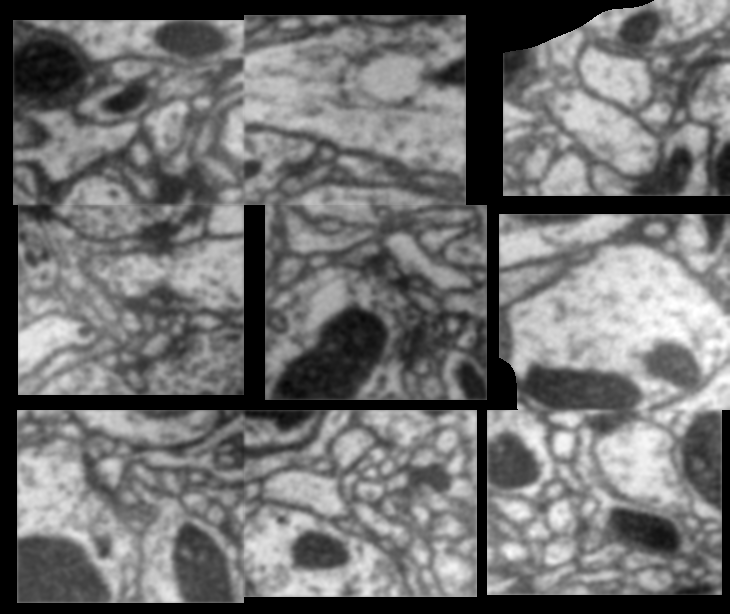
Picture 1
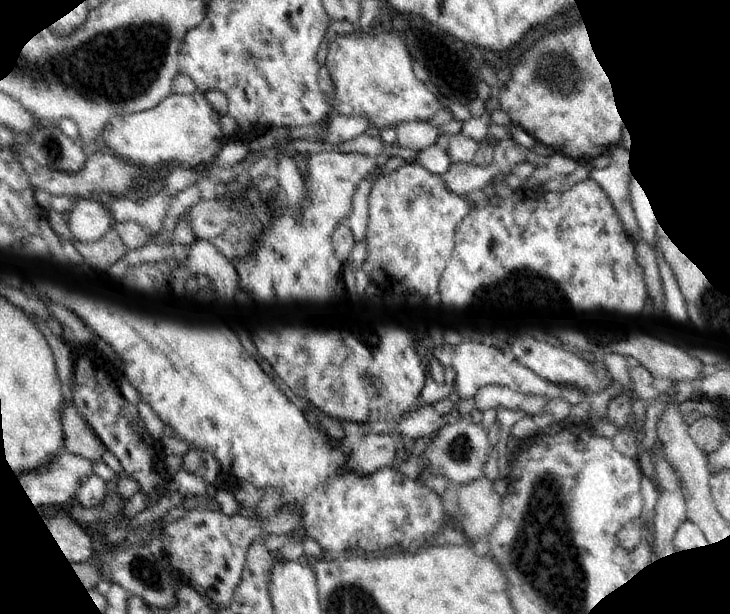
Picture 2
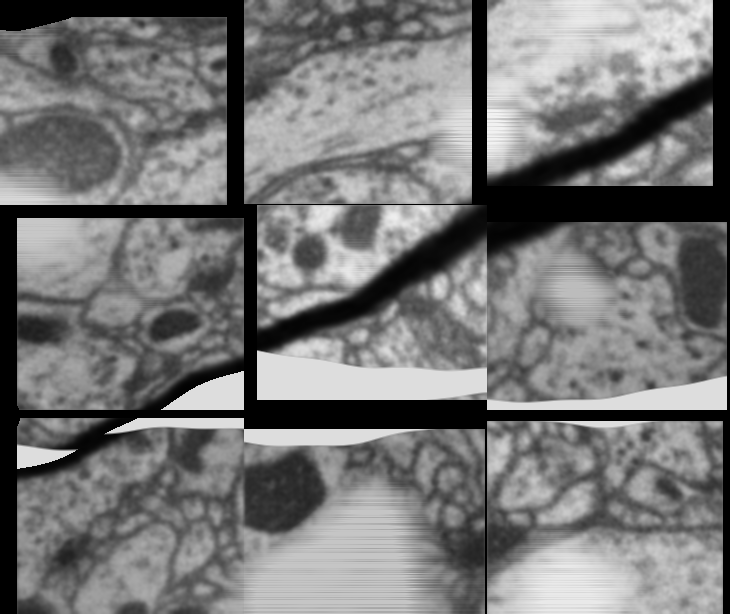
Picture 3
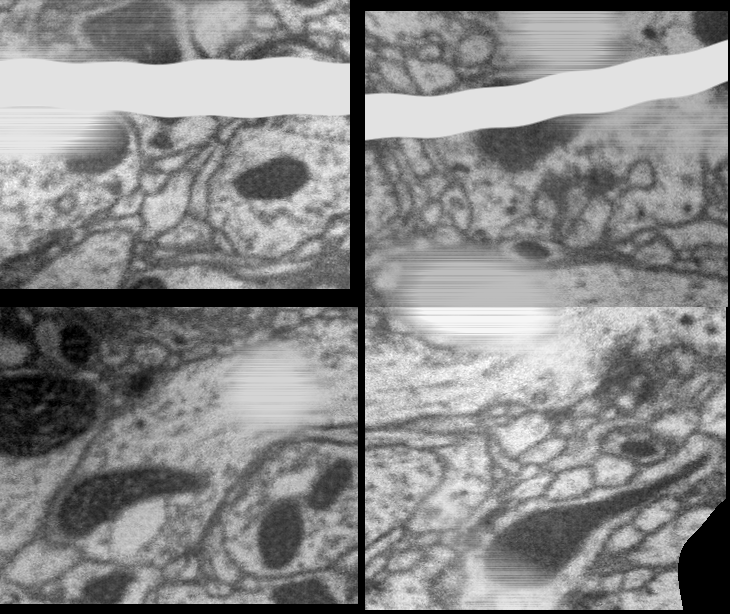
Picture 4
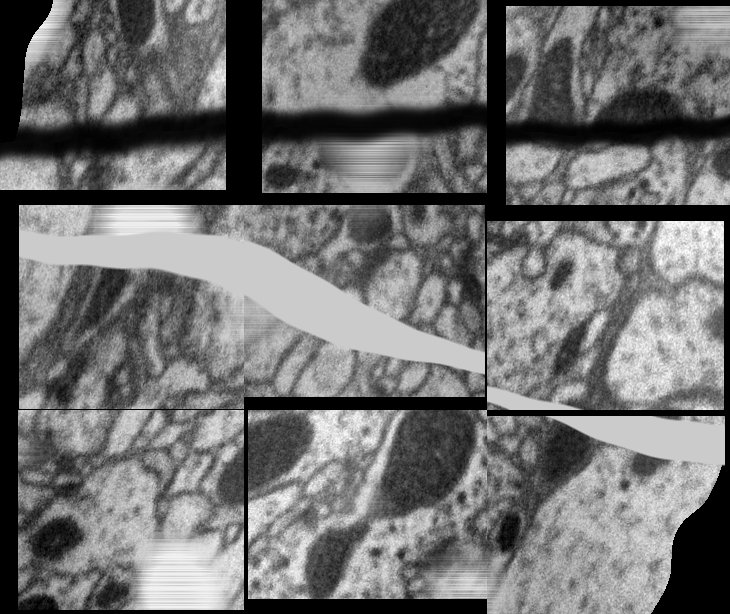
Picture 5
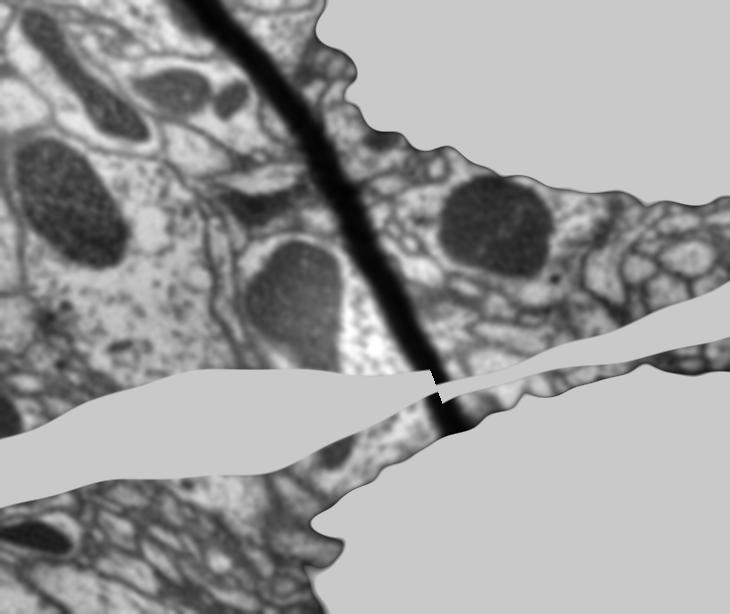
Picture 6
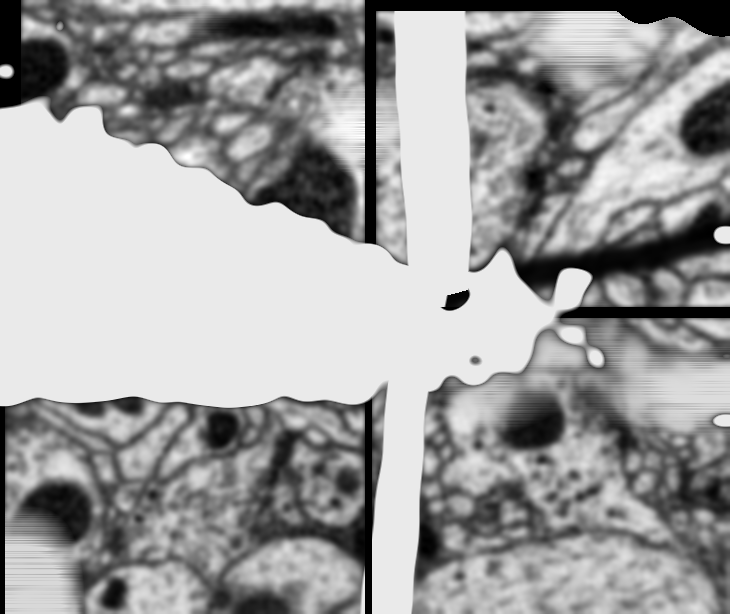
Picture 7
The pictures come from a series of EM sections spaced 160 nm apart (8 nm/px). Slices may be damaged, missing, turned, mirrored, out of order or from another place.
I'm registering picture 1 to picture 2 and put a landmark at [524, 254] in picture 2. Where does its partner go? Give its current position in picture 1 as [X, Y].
[72, 534]

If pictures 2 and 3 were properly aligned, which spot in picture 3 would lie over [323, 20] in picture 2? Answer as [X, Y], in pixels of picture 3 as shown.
[624, 453]

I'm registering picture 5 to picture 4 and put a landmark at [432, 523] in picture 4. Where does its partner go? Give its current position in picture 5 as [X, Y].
[270, 354]

